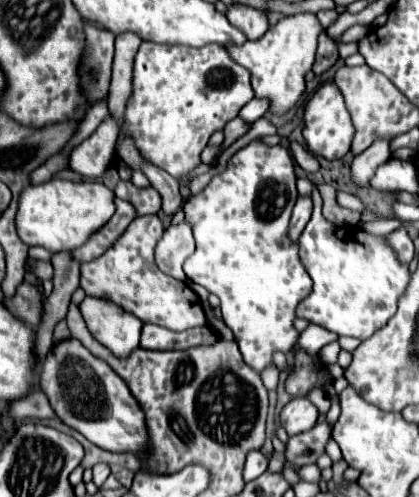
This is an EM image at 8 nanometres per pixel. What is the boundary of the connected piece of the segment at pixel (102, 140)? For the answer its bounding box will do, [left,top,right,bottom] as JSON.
[68,115,118,179]

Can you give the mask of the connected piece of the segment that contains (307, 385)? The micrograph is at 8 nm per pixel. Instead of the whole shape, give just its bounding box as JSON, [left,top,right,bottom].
[286,351,330,397]

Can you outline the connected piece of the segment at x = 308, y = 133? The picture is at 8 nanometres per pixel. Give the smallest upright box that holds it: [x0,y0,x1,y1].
[304,85,356,159]

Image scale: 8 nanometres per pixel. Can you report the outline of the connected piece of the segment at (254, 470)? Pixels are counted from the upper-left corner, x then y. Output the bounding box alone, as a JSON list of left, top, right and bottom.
[244,451,268,481]

